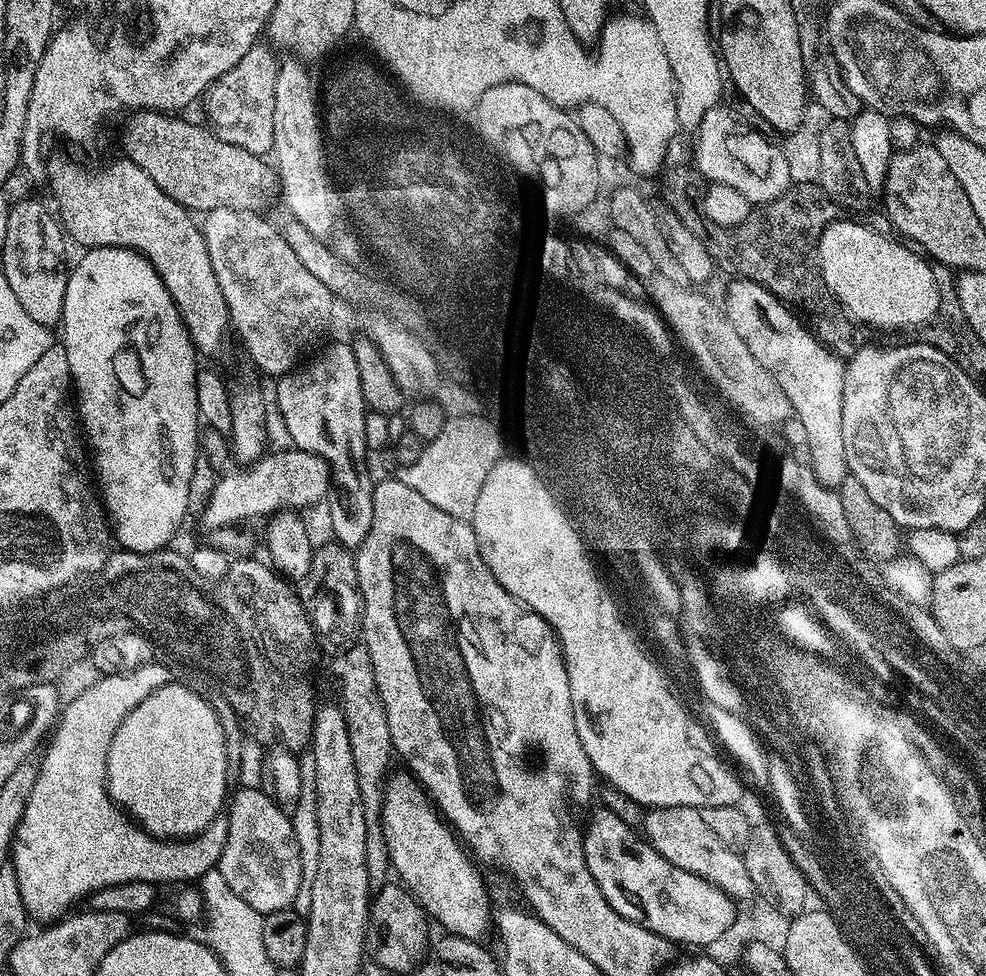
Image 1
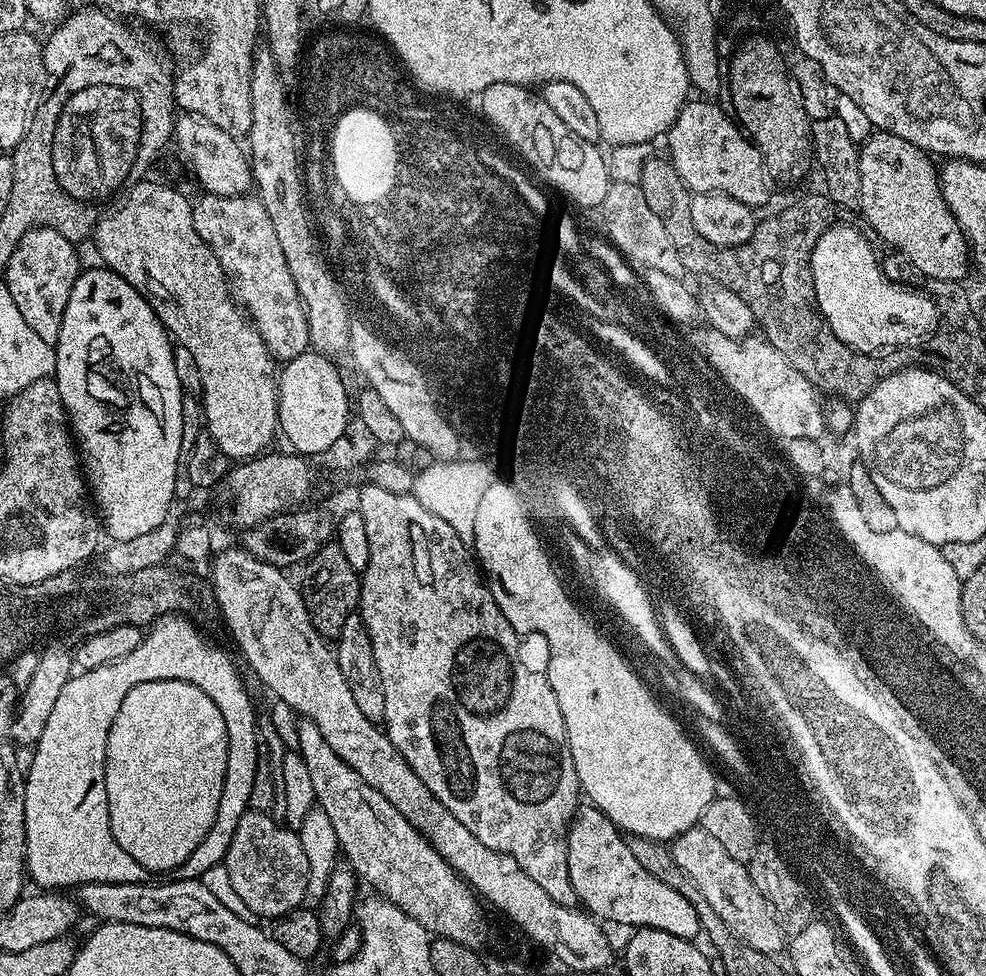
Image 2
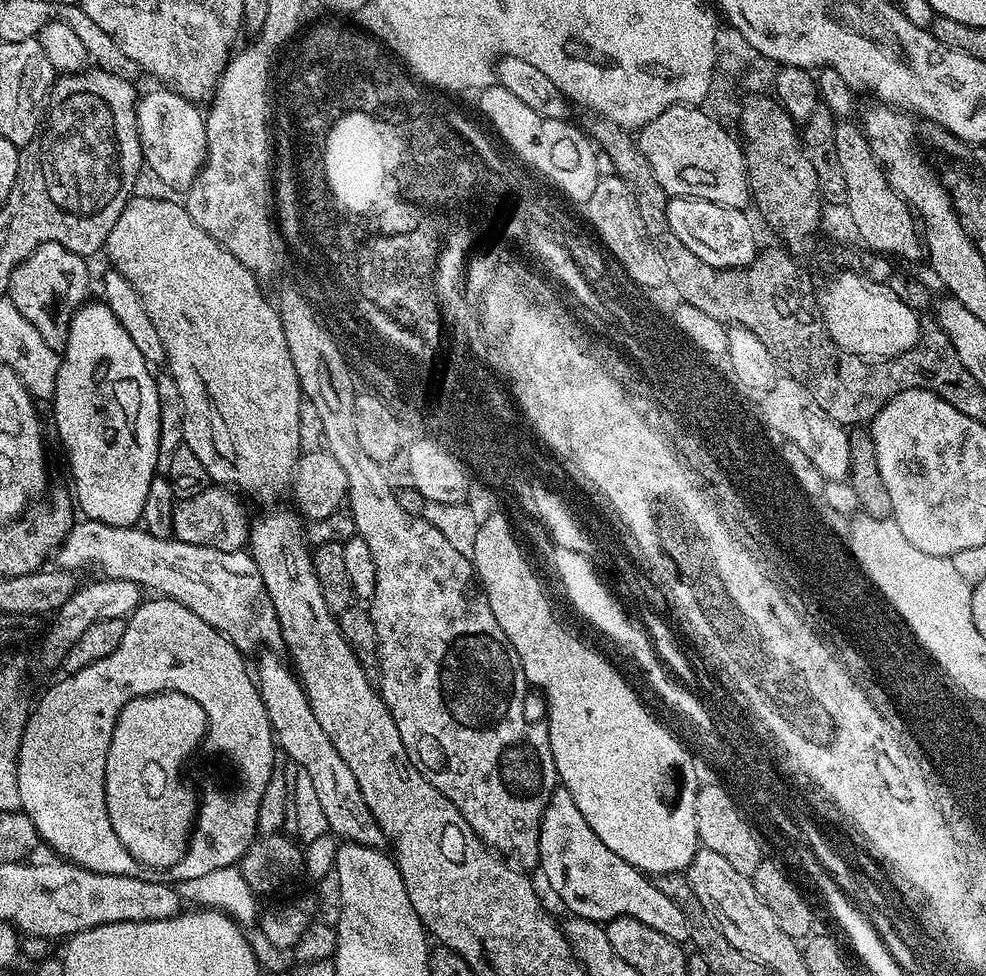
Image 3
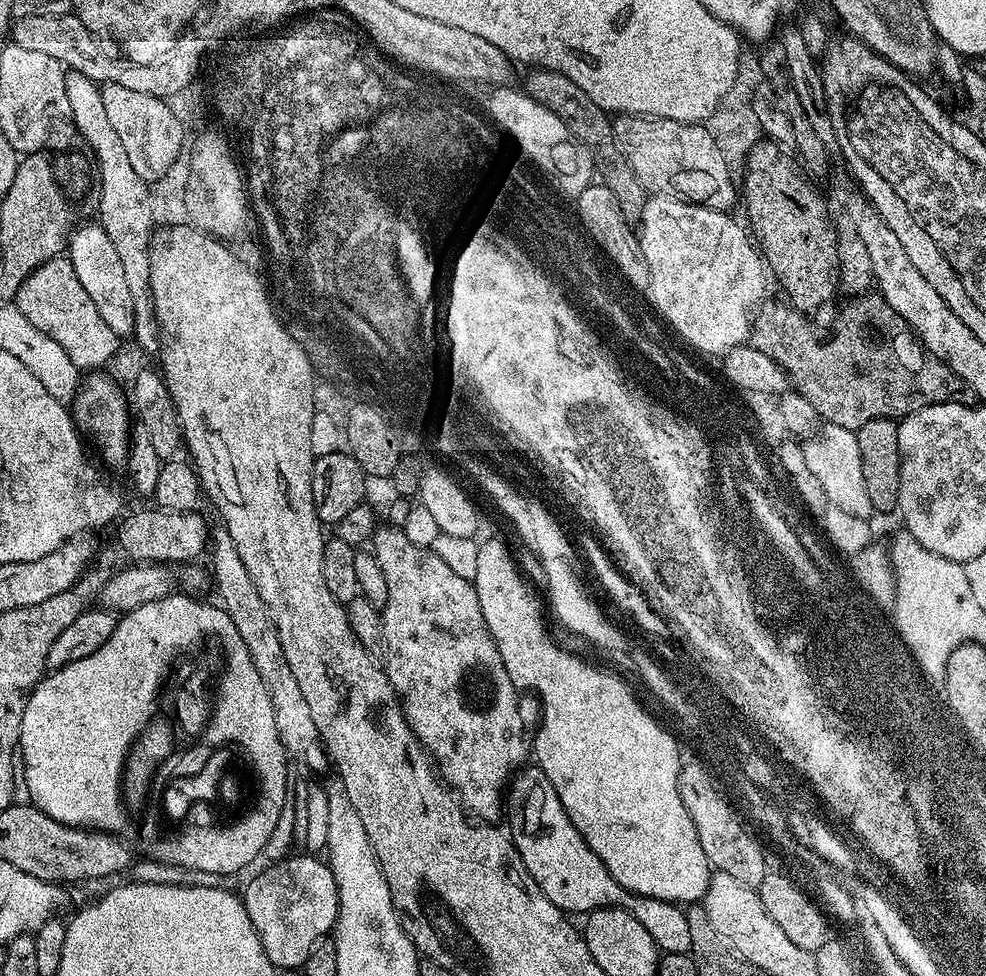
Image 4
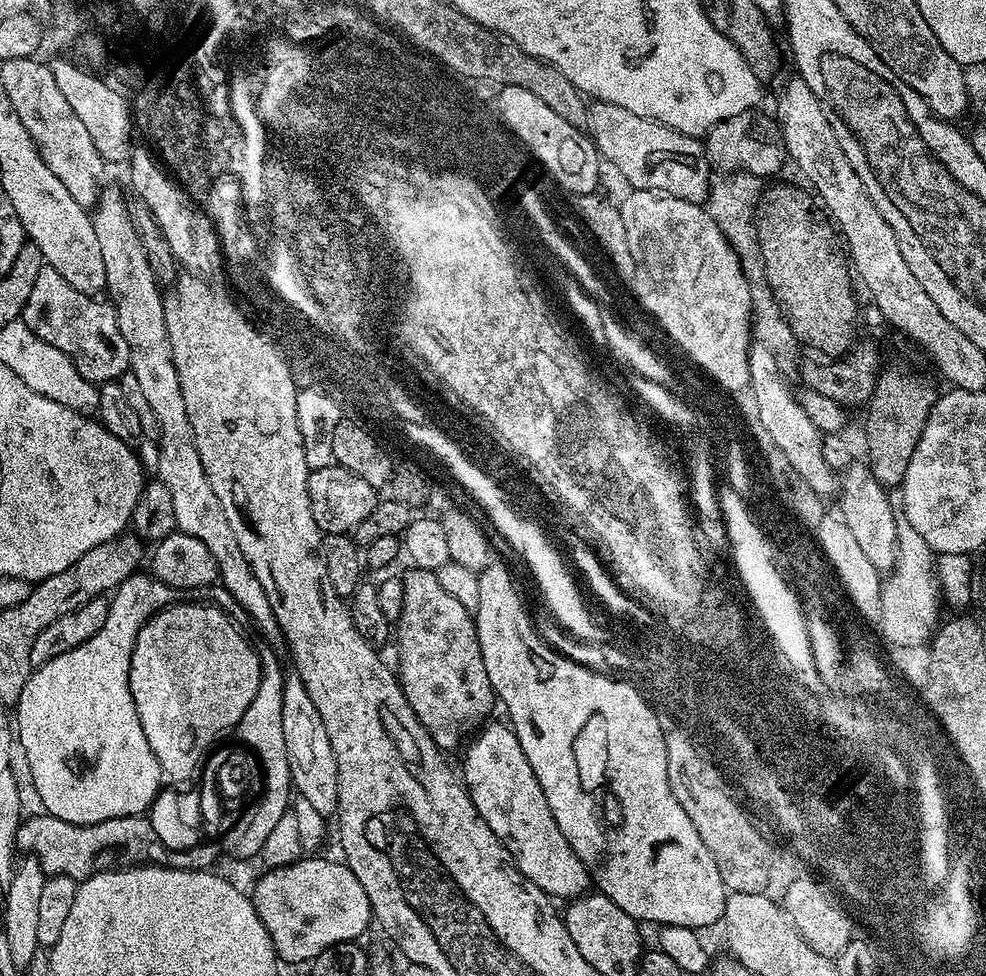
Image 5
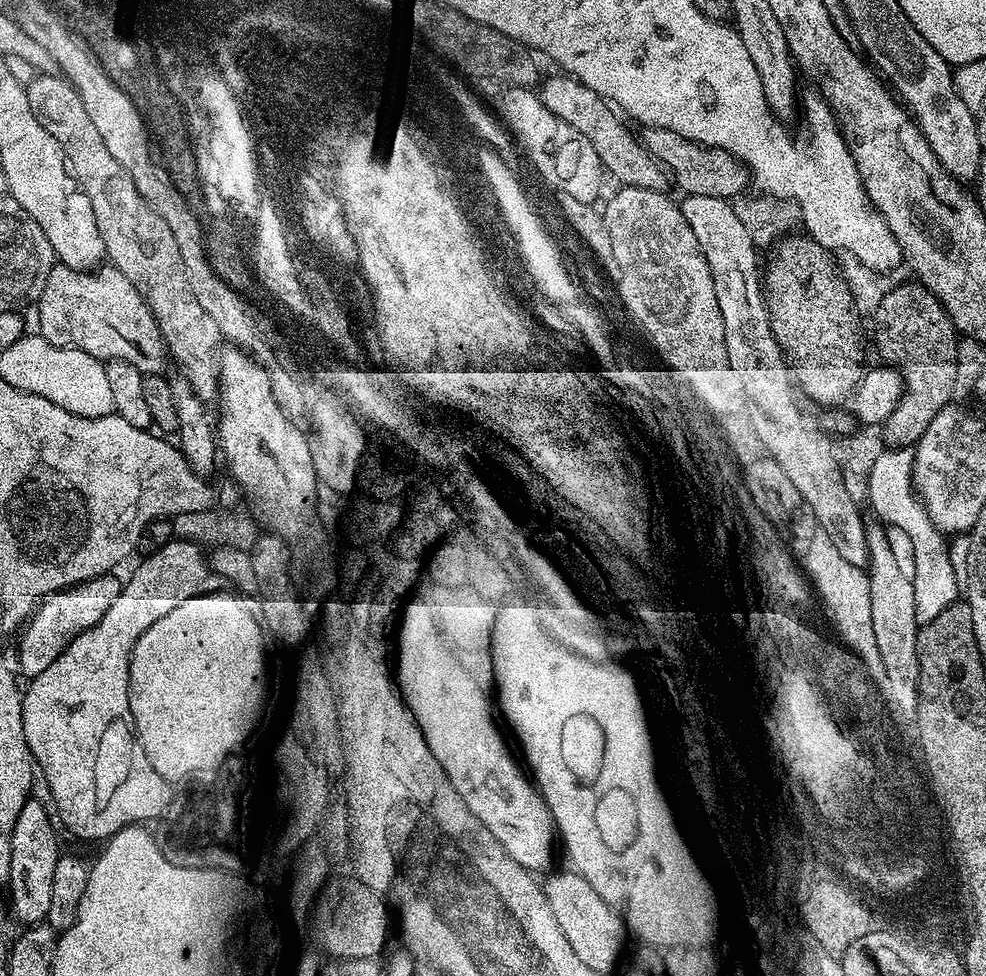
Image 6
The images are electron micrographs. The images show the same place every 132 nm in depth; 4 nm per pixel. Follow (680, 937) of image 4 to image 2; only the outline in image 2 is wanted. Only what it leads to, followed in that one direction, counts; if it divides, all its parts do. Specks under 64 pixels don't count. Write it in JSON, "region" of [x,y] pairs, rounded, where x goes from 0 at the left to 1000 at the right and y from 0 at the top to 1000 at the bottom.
{"region":[[[589,826],[584,829],[580,838],[580,845],[576,848],[576,890],[578,891],[578,904],[582,908],[582,916],[585,923],[601,939],[610,944],[622,943],[625,947],[641,947],[642,952],[666,951],[675,953],[693,963],[702,963],[706,958],[711,958],[710,942],[704,932],[704,928],[688,912],[675,908],[673,904],[667,904],[663,895],[651,891],[651,887],[639,875],[639,867],[628,848],[611,830],[599,826]]]}

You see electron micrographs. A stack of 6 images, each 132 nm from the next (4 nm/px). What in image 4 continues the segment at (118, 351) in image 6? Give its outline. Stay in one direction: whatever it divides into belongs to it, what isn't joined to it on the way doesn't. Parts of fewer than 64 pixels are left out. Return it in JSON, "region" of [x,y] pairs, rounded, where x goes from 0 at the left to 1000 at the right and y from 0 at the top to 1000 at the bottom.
{"region":[[[68,261],[51,264],[35,275],[22,289],[14,310],[22,322],[26,322],[26,326],[30,326],[30,330],[34,330],[34,334],[39,334],[39,338],[43,338],[43,342],[55,346],[55,350],[71,363],[71,371],[82,379],[104,378],[104,373],[124,352],[123,345],[118,344],[99,322]]]}

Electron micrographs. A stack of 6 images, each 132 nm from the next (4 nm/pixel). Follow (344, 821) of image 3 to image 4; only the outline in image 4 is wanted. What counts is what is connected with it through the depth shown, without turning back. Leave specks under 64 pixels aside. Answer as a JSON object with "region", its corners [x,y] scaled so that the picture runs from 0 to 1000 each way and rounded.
{"region":[[[219,539],[214,542],[213,545],[213,567],[215,566],[215,588],[213,584],[213,590],[219,593],[219,607],[221,612],[221,618],[223,622],[228,623],[233,629],[233,633],[237,637],[237,641],[241,641],[241,650],[245,650],[245,658],[249,658],[249,666],[254,666],[254,674],[258,674],[258,682],[262,685],[262,695],[266,699],[270,699],[270,707],[272,708],[272,721],[278,723],[278,744],[280,745],[280,754],[286,756],[286,764],[292,769],[293,776],[297,780],[300,779],[304,783],[309,783],[316,791],[325,791],[330,786],[334,786],[335,780],[332,772],[329,768],[329,762],[325,758],[323,752],[323,744],[318,744],[318,736],[314,736],[314,726],[310,715],[306,712],[306,706],[302,703],[302,698],[298,696],[297,689],[294,688],[294,681],[290,678],[290,670],[286,670],[286,658],[282,658],[282,645],[278,645],[278,637],[274,633],[274,625],[270,625],[270,617],[266,617],[266,609],[262,609],[262,600],[258,600],[258,592],[254,592],[254,584],[249,584],[249,580],[245,580],[245,572],[241,572],[241,564],[237,559],[237,555],[233,551],[233,547],[226,539]]]}

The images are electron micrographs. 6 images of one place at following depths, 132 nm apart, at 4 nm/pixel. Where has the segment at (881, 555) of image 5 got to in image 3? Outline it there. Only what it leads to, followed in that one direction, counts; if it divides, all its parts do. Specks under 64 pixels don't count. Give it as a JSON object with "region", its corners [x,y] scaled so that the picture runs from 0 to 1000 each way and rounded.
{"region":[[[802,387],[790,388],[787,398],[778,402],[778,428],[783,435],[795,443],[801,453],[811,457],[838,492],[860,492],[862,482],[862,457],[857,435],[848,434],[826,412],[824,405],[815,405],[817,395]]]}

